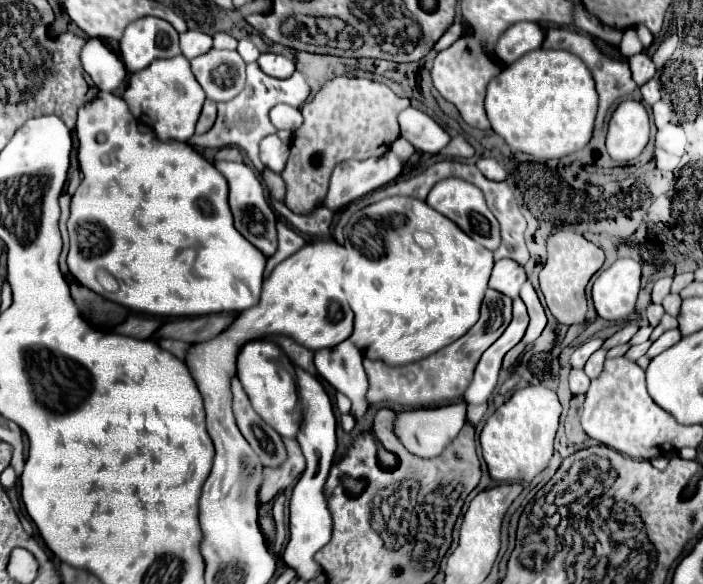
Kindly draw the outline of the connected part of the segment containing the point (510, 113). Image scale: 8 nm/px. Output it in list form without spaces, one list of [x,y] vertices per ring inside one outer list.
[[[533,50],[491,80],[487,86],[485,110],[493,130],[515,150],[541,160],[563,158],[583,150],[597,116],[599,96],[595,80],[583,60],[567,50]]]

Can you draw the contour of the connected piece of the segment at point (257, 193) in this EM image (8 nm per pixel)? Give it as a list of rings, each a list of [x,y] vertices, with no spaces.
[[[215,162],[215,166],[229,182],[229,206],[235,216],[235,228],[265,256],[271,256],[277,250],[277,230],[275,230],[277,218],[273,214],[273,208],[265,196],[263,184],[259,182],[255,170],[243,162]]]

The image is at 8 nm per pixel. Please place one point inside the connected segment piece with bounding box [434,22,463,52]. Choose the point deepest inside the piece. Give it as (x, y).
(455, 31)

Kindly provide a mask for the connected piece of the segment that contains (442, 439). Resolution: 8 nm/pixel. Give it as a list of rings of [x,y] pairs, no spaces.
[[[449,404],[441,408],[421,408],[421,410],[411,410],[411,412],[399,412],[395,420],[395,434],[407,448],[421,456],[421,458],[435,458],[443,452],[443,448],[459,434],[459,430],[465,424],[465,410],[467,404]]]

